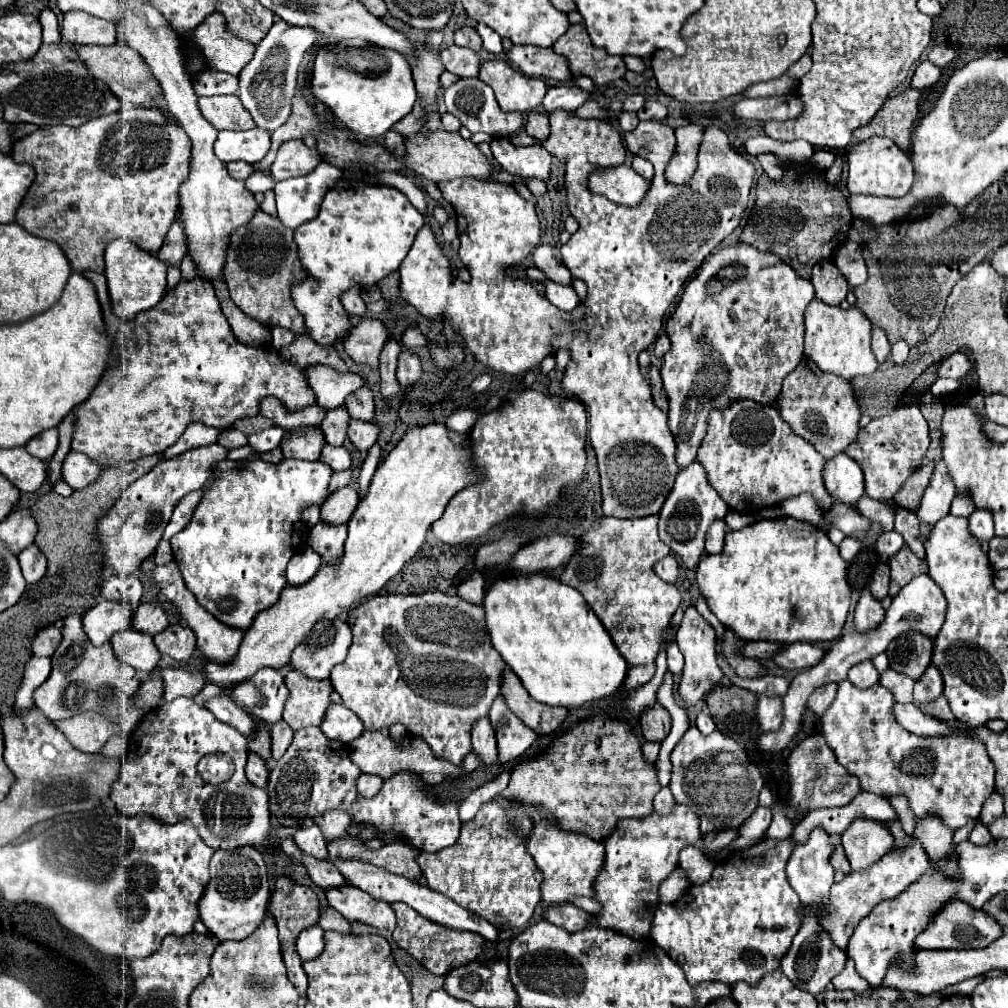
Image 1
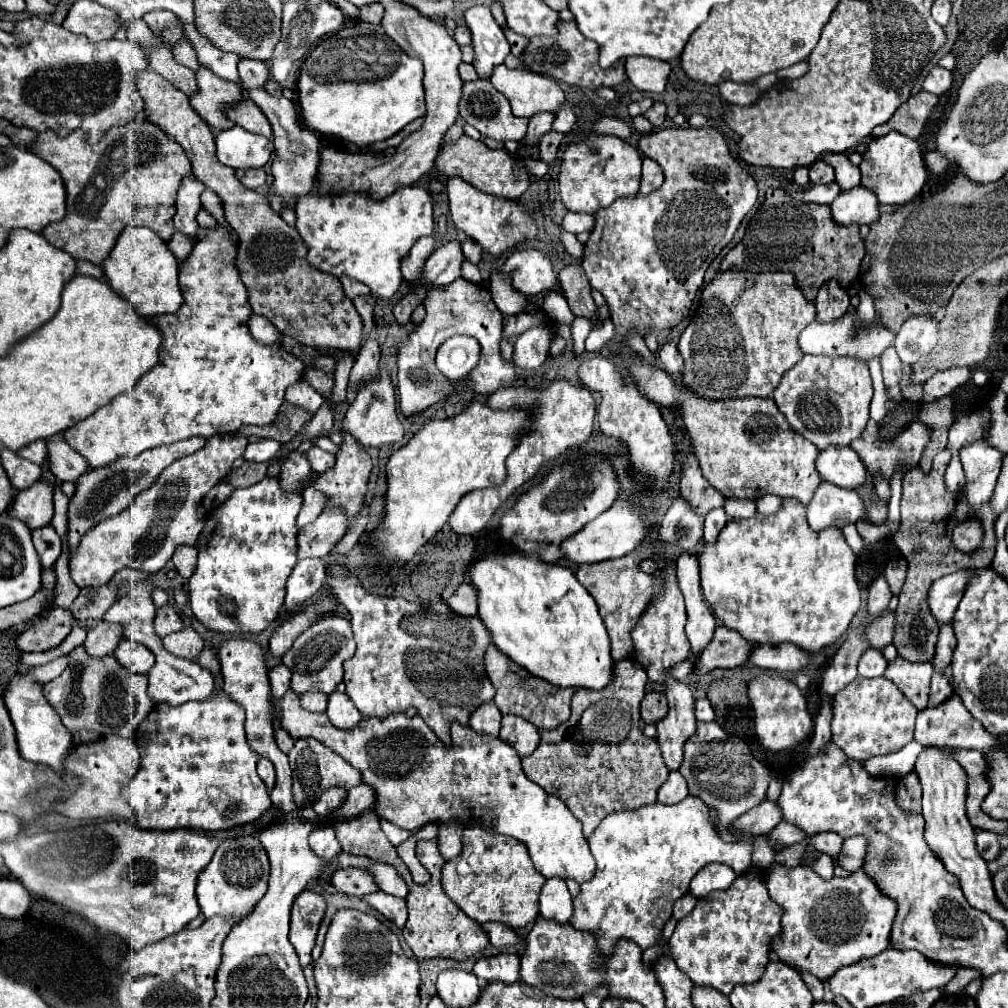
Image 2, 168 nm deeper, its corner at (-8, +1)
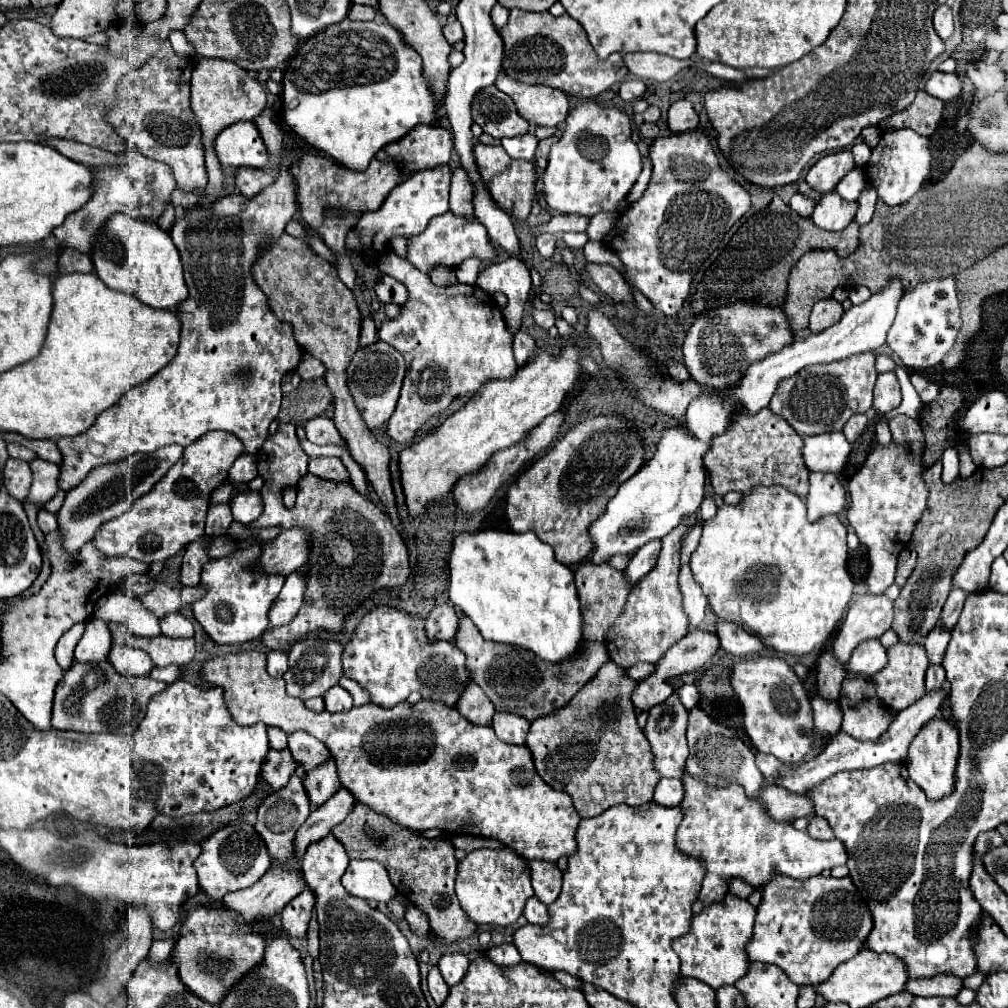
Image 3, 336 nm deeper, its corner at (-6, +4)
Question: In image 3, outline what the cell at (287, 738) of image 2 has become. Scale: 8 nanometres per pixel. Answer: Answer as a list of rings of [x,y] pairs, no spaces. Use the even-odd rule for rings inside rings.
[[[274,726],[268,728],[268,740],[270,740],[270,748],[276,748],[276,750],[282,750],[286,748],[286,732],[284,730],[278,730]]]

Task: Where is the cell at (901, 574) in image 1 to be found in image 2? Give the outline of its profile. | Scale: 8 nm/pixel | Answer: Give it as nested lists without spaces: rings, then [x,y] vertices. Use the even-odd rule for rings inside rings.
[[[944,449],[934,457],[930,473],[922,473],[920,467],[916,467],[916,469],[908,471],[902,479],[902,525],[900,525],[900,531],[894,535],[894,543],[908,561],[908,573],[906,573],[906,583],[900,593],[900,605],[896,609],[898,627],[896,627],[894,645],[902,659],[916,661],[916,663],[932,661],[934,651],[936,651],[936,641],[938,641],[938,629],[940,629],[940,625],[936,625],[934,617],[928,613],[928,607],[924,603],[928,585],[934,579],[944,577],[948,573],[956,573],[960,569],[984,567],[986,565],[984,557],[988,557],[988,565],[994,559],[996,537],[994,537],[992,525],[996,521],[996,515],[992,515],[992,509],[988,509],[988,505],[984,505],[980,509],[968,509],[968,503],[966,503],[966,497],[962,491],[958,491],[958,493],[946,491],[944,469],[946,469],[948,461],[950,461],[950,453]],[[968,517],[976,517],[976,519],[984,521],[984,529],[986,529],[984,545],[974,555],[964,555],[964,553],[952,549],[952,539],[950,539],[952,525],[956,525],[956,521],[964,521]],[[916,547],[922,547],[922,551],[916,553],[914,551]]]

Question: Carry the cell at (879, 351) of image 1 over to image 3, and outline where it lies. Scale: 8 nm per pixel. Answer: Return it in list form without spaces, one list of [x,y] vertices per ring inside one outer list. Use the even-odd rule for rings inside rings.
[[[886,372],[880,374],[876,380],[876,388],[874,388],[874,408],[878,414],[888,414],[894,408],[898,408],[902,402],[902,394],[900,394],[900,384],[894,372]]]

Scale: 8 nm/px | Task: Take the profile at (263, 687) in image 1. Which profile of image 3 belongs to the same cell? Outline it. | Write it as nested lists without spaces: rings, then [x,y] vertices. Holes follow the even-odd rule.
[[[268,652],[268,672],[270,676],[282,676],[288,670],[288,654],[286,652]]]

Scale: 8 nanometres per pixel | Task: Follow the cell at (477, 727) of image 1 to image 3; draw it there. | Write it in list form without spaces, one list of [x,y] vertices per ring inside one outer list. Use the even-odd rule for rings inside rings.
[[[468,682],[462,696],[456,702],[456,710],[470,722],[474,724],[492,724],[492,716],[494,716],[494,704],[486,698],[486,694],[482,692],[482,688],[478,688],[478,684]]]

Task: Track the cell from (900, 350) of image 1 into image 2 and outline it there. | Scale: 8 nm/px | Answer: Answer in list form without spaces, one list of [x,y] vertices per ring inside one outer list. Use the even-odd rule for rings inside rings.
[[[912,317],[910,321],[906,321],[902,325],[902,329],[898,331],[898,335],[894,339],[894,347],[896,347],[902,363],[906,363],[906,365],[916,363],[924,353],[928,353],[932,349],[932,345],[936,345],[936,341],[938,341],[936,323],[938,321],[934,317],[930,317],[930,319]]]

